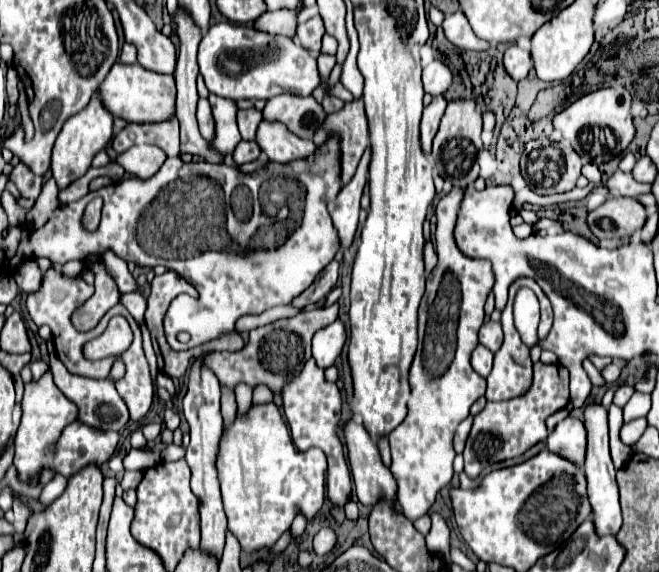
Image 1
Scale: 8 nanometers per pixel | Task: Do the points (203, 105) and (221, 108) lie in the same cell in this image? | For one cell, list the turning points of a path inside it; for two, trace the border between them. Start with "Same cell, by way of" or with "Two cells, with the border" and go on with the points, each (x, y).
Two cells, with the border (208, 99), (211, 104), (212, 116), (214, 117), (215, 124), (214, 137), (209, 141)

